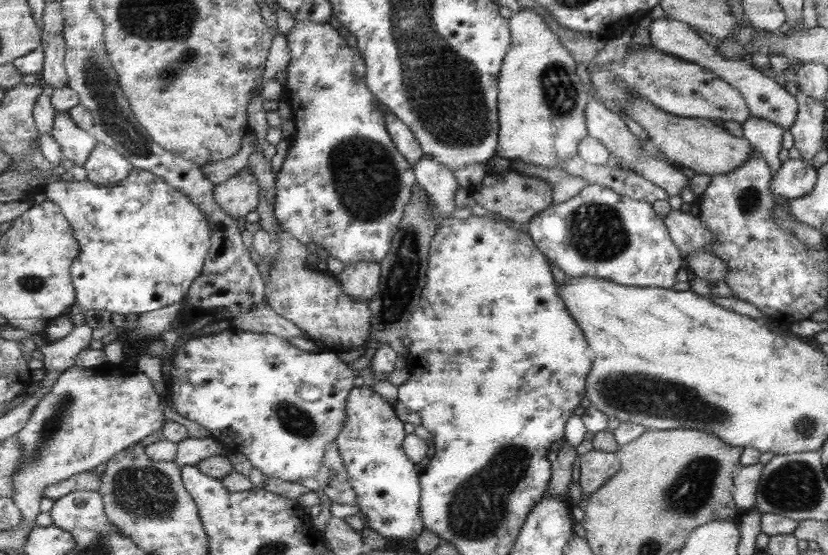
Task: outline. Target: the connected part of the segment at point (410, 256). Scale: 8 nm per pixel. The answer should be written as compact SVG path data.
M418 183L414 187L414 197L411 199L409 205L406 206L406 213L400 224L400 231L395 235L392 242L392 247L387 258L384 258L382 262L382 286L379 292L373 297L372 302L369 304L372 310L373 317L371 317L372 327L371 334L365 344L361 344L359 348L351 348L349 352L337 352L337 356L341 358L342 362L349 363L350 365L363 355L367 348L373 344L373 340L376 340L376 350L384 344L390 344L399 354L406 352L404 356L407 359L409 355L408 348L412 340L409 336L409 323L412 314L419 308L424 288L428 283L428 268L430 265L430 248L432 240L439 228L437 228L432 214L430 214L430 208L428 208L429 194Z

